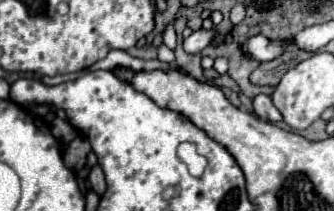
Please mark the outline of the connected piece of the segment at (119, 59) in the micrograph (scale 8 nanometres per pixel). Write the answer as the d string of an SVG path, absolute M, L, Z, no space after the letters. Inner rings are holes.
M112 50L104 59L90 66L89 70L114 70L118 67L132 69L133 71L151 71L152 69L164 69L164 71L168 71L168 69L181 69L175 62L164 63L158 59L142 60L132 57L124 50Z

